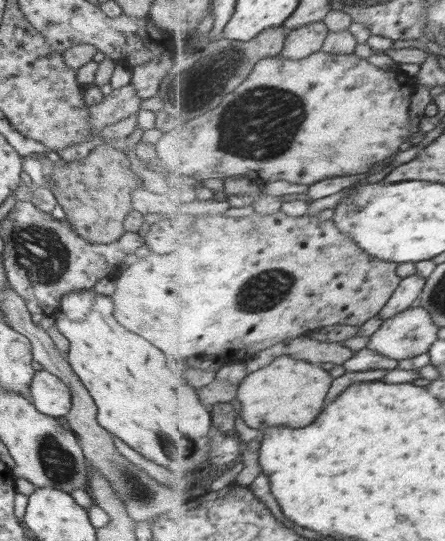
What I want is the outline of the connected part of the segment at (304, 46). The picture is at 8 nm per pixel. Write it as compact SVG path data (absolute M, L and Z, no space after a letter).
M324 20L291 30L287 34L285 48L280 55L295 60L308 57L323 48L329 33Z

